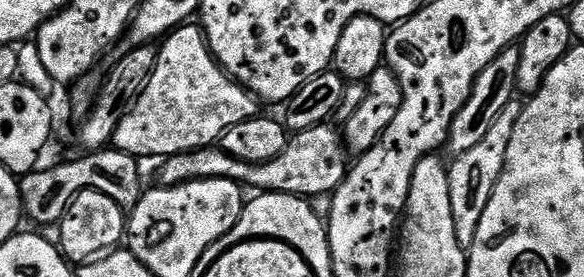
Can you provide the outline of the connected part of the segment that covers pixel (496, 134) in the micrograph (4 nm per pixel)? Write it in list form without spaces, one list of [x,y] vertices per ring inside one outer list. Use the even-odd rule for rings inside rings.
[[[516,99],[505,103],[505,111],[497,115],[493,128],[472,147],[465,155],[454,158],[449,165],[449,199],[453,199],[453,223],[457,226],[457,239],[465,247],[473,243],[473,235],[477,235],[477,227],[481,224],[481,215],[489,203],[489,195],[493,195],[493,187],[497,187],[497,179],[505,167],[505,151],[509,147],[509,139],[513,136],[513,127],[517,127],[517,119],[521,119],[524,102]]]

